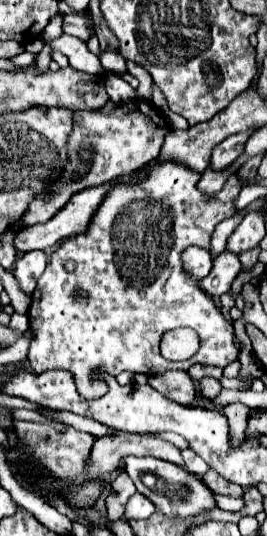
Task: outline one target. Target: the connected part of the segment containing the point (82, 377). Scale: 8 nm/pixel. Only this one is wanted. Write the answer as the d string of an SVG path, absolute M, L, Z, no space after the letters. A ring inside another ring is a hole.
M159 161L147 169L147 175L135 179L131 183L115 183L105 201L101 201L99 209L93 213L87 231L75 237L65 239L59 249L51 255L49 265L43 275L37 279L37 287L31 293L29 305L29 327L33 333L33 341L29 347L29 367L35 373L45 373L51 369L65 369L75 377L75 387L79 395L87 399L99 399L107 393L107 383L93 383L89 373L93 369L103 369L111 377L117 377L123 371L157 375L169 369L187 371L195 363L227 367L237 361L239 349L235 345L233 325L225 321L223 313L215 307L213 299L197 287L197 281L189 279L181 267L181 253L189 247L211 249L211 235L217 223L235 215L235 199L241 191L241 181L233 173L225 181L223 189L215 195L201 193L197 189L201 175L183 163L177 161ZM145 189L163 189L161 197L149 195ZM73 259L77 263L73 273L65 271L65 261ZM177 327L191 327L199 335L199 351L181 363L171 363L161 357L159 341L165 331Z

